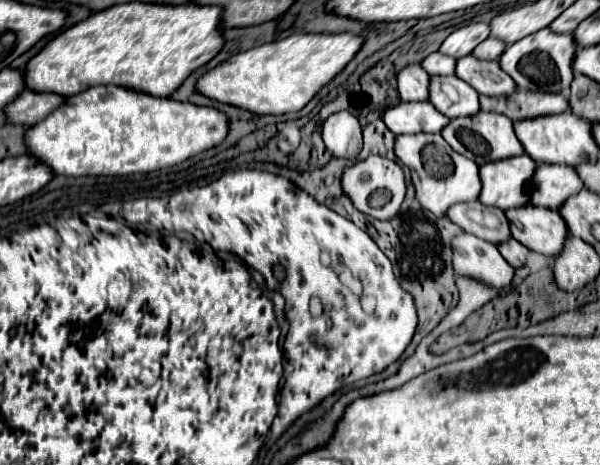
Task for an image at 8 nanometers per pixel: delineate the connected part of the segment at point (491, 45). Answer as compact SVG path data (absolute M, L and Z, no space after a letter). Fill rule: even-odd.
M487 38L479 46L475 46L471 56L475 56L477 60L497 60L503 54L503 50L505 50L505 44L501 40Z

